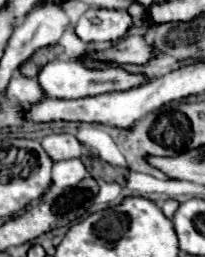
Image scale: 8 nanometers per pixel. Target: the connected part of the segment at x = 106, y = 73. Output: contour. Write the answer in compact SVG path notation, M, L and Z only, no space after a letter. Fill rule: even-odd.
M70 60L70 62L48 62L40 72L38 72L38 84L48 98L86 98L86 96L96 96L104 92L114 92L114 90L128 90L134 86L140 86L146 82L146 76L140 74L130 74L118 66L102 66L100 70L90 70L82 62Z

